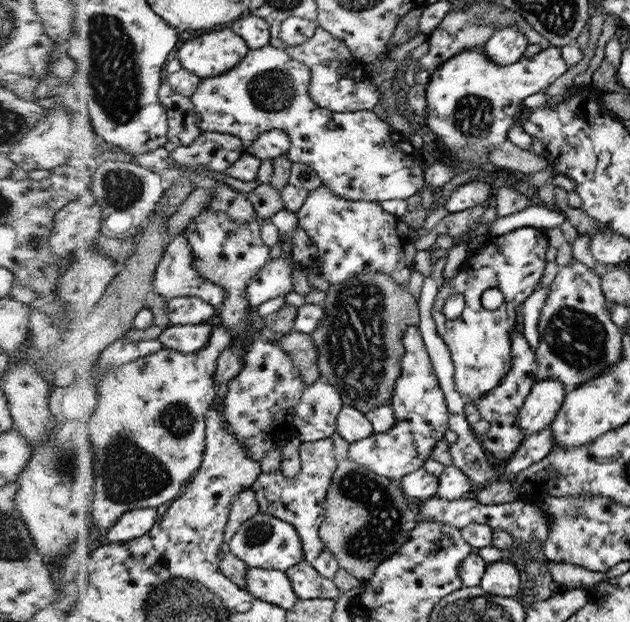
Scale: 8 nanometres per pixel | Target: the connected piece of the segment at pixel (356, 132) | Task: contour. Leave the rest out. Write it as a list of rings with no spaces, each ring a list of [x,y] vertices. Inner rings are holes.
[[[270,45],[262,49],[251,49],[250,54],[242,60],[242,63],[239,66],[236,66],[233,70],[226,72],[226,74],[216,76],[215,78],[204,78],[202,84],[200,84],[200,89],[191,98],[196,104],[196,111],[200,114],[200,127],[204,132],[234,134],[246,141],[247,144],[254,143],[254,141],[262,137],[262,134],[274,129],[284,129],[286,132],[290,132],[293,146],[290,148],[288,156],[292,158],[294,163],[302,162],[312,166],[312,168],[322,176],[326,187],[332,188],[337,195],[342,197],[342,199],[370,200],[371,202],[382,203],[388,202],[391,199],[408,199],[408,197],[412,197],[412,195],[419,193],[423,185],[426,184],[424,182],[423,169],[421,166],[425,151],[423,147],[414,145],[406,135],[402,136],[397,129],[394,129],[390,124],[387,124],[384,120],[378,117],[378,111],[336,112],[330,111],[329,108],[322,107],[320,103],[317,103],[317,101],[314,100],[314,95],[310,93],[310,86],[312,86],[313,79],[314,73],[309,65],[306,65],[303,61],[296,60],[288,50]]]

